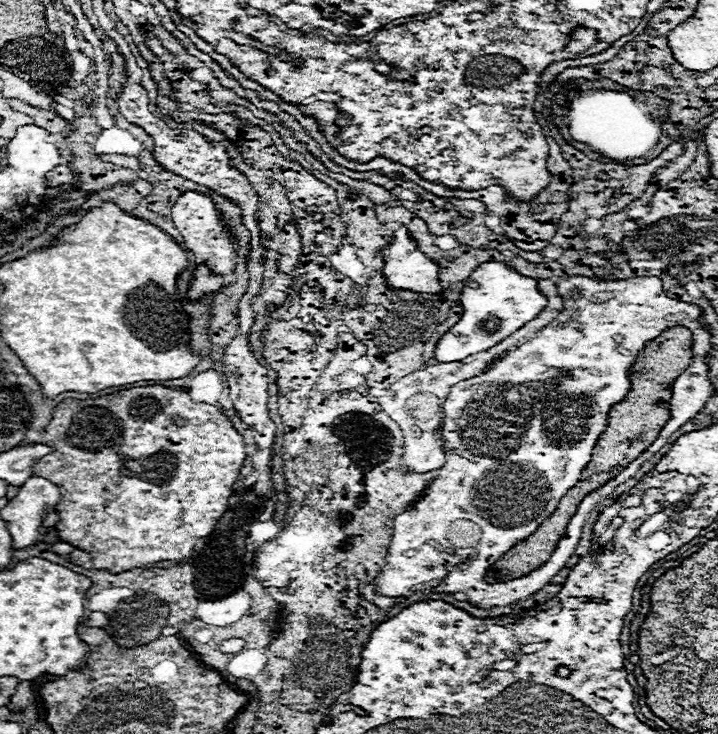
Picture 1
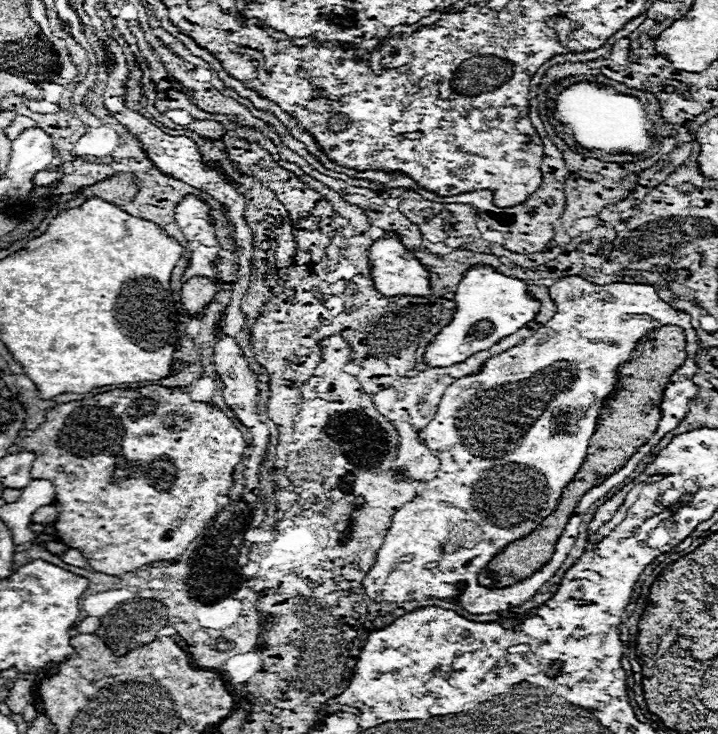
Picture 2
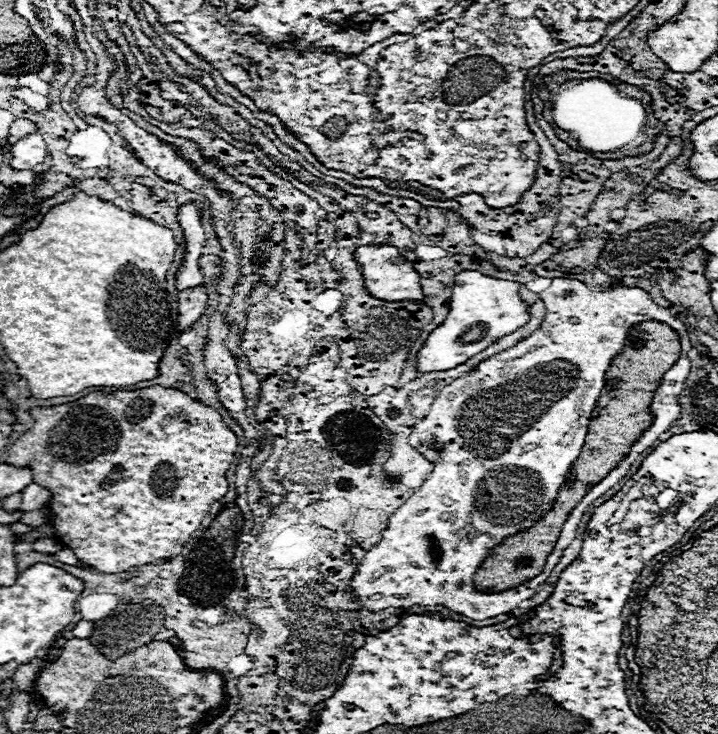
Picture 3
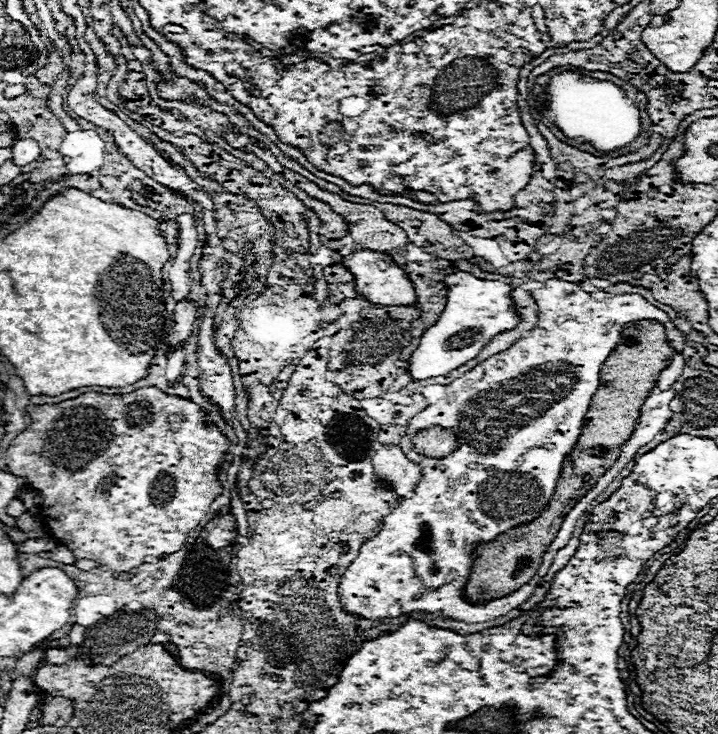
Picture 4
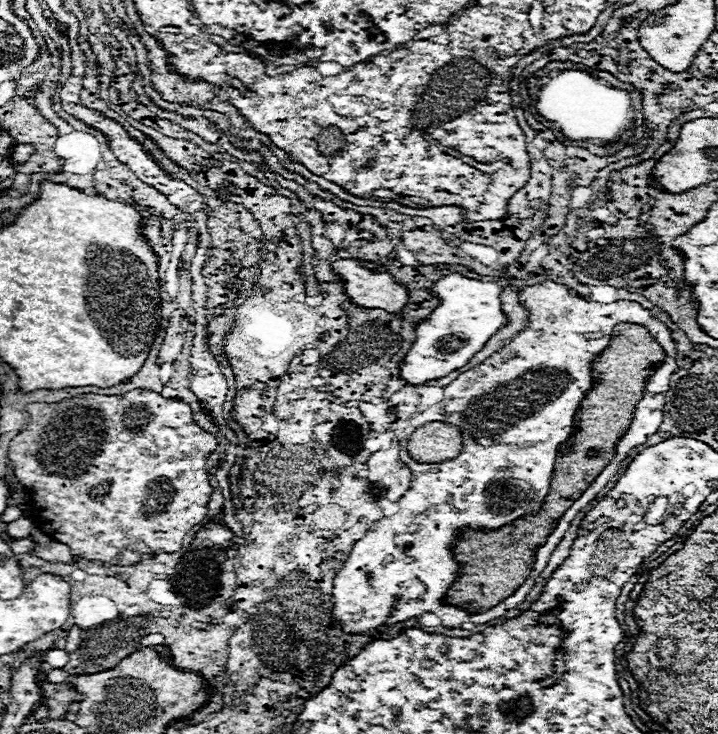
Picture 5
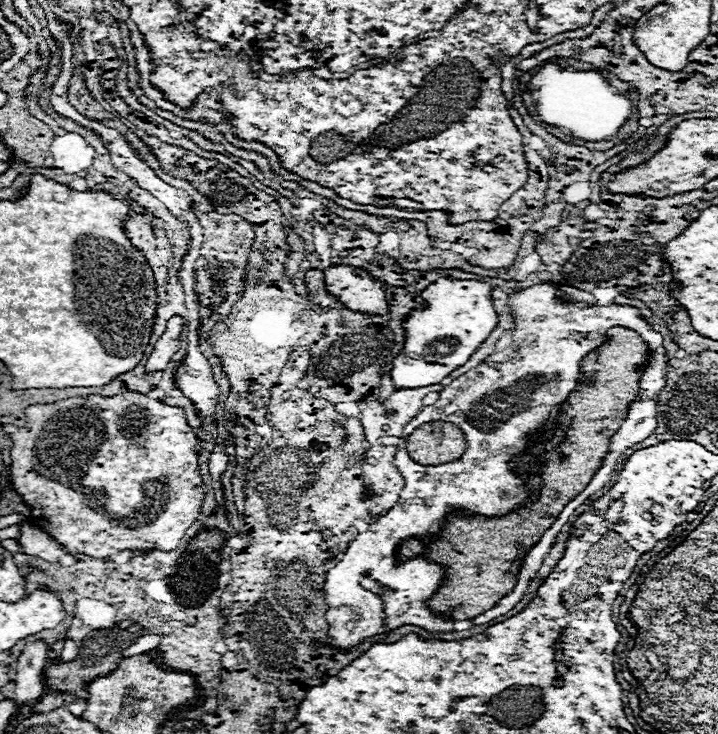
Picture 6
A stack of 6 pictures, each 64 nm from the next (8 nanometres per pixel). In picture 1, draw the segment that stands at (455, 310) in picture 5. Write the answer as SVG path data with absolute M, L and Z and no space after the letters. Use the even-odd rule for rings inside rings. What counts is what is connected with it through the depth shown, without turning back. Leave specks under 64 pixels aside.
M492 260L480 264L462 288L460 304L464 308L464 314L460 322L440 338L434 352L436 360L454 362L496 346L498 342L502 342L502 338L514 334L514 330L530 322L530 318L536 318L546 308L546 302L546 296L538 290L538 280L522 276L506 262Z

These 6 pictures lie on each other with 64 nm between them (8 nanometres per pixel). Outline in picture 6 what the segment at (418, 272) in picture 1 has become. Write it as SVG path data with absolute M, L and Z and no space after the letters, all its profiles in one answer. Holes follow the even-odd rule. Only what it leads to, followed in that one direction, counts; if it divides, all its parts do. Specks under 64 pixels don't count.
M348 264L328 266L324 270L326 290L340 298L340 302L356 312L366 314L388 314L386 286L372 278L366 270Z

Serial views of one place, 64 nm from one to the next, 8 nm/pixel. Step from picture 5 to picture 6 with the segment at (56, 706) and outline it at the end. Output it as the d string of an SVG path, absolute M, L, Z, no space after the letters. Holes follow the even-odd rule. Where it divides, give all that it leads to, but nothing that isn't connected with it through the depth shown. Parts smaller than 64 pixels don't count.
M132 624L128 630L120 630L118 626L112 628L102 628L102 630L94 630L86 636L86 640L80 648L80 654L66 664L52 664L50 668L46 668L46 690L50 692L70 692L76 694L78 698L88 698L86 692L86 684L90 680L94 680L96 676L104 676L110 674L110 670L116 670L120 660L122 660L122 652L132 646L138 638L142 636L142 628L140 624Z

